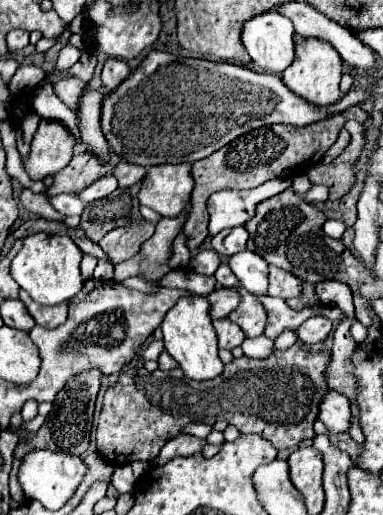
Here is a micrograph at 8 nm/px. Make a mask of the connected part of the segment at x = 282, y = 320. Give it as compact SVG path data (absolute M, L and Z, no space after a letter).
M260 297L262 305L268 313L267 326L264 334L275 341L275 339L284 331L284 329L292 329L302 325L308 317L322 315L332 322L340 321L345 318L345 314L338 308L329 306L314 306L312 308L306 307L302 311L290 309L290 305L286 305L284 299L274 299L274 297Z

